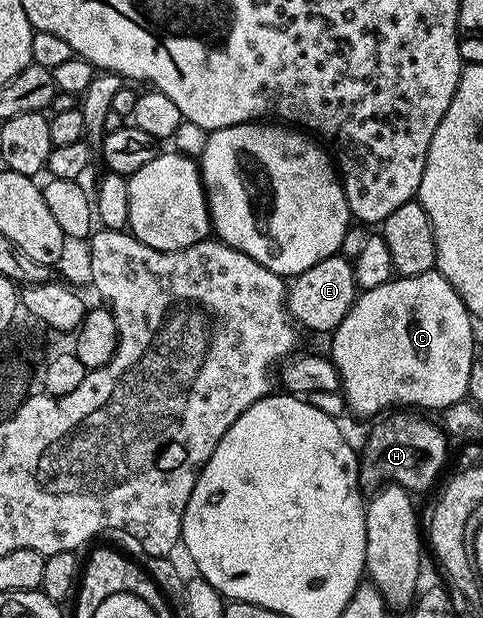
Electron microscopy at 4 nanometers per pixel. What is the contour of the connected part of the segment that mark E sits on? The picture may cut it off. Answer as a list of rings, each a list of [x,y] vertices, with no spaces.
[[[329,255],[314,262],[309,271],[298,273],[287,285],[287,312],[290,313],[292,322],[300,326],[303,324],[315,333],[330,335],[339,326],[341,319],[349,315],[356,296],[354,264],[342,255]]]

